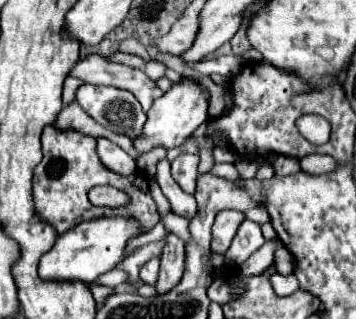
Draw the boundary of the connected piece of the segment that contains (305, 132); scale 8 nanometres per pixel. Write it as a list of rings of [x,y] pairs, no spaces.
[[[301,115],[297,119],[297,129],[313,145],[323,145],[331,133],[329,121],[325,117],[319,117],[319,115]]]

